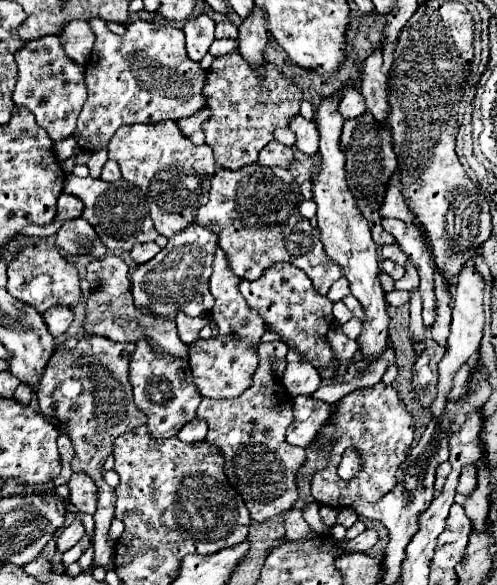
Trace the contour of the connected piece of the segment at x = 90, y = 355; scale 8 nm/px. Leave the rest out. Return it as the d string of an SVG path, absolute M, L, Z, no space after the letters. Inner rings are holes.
M87 336L87 338L67 338L65 348L55 352L51 356L51 362L47 364L41 384L37 388L39 408L45 416L57 416L63 428L69 428L71 442L75 446L75 456L71 460L71 466L75 472L85 472L91 476L91 480L97 484L97 510L93 514L95 518L95 566L113 568L113 550L115 544L109 540L107 532L113 518L115 508L115 494L113 488L107 486L103 480L101 468L105 460L113 452L113 440L131 428L137 428L147 422L147 416L135 406L131 382L129 382L129 364L133 356L135 344L121 344L113 342L103 336ZM83 356L83 364L75 364L75 358Z

